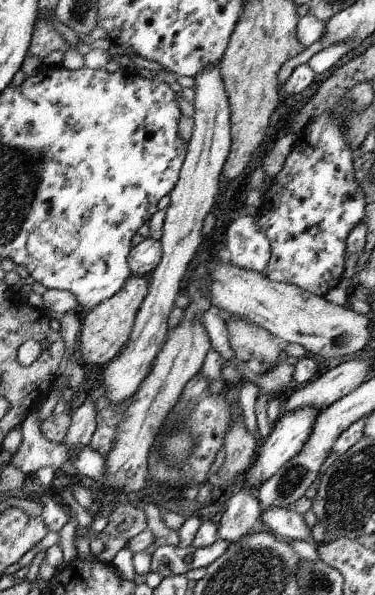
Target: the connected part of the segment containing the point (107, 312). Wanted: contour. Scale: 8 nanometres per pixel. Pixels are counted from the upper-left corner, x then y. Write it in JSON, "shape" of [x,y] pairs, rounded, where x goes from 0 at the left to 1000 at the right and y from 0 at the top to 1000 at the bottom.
{"shape":[[[352,462],[307,497],[296,497],[229,526],[219,536],[211,592],[211,607],[221,613],[240,610],[275,618],[307,605],[307,600],[323,590],[323,583],[339,576],[339,570],[349,570],[344,563],[352,563],[363,533],[371,529],[373,518],[381,516],[384,504],[392,503],[392,486],[397,484],[381,464]]]}

